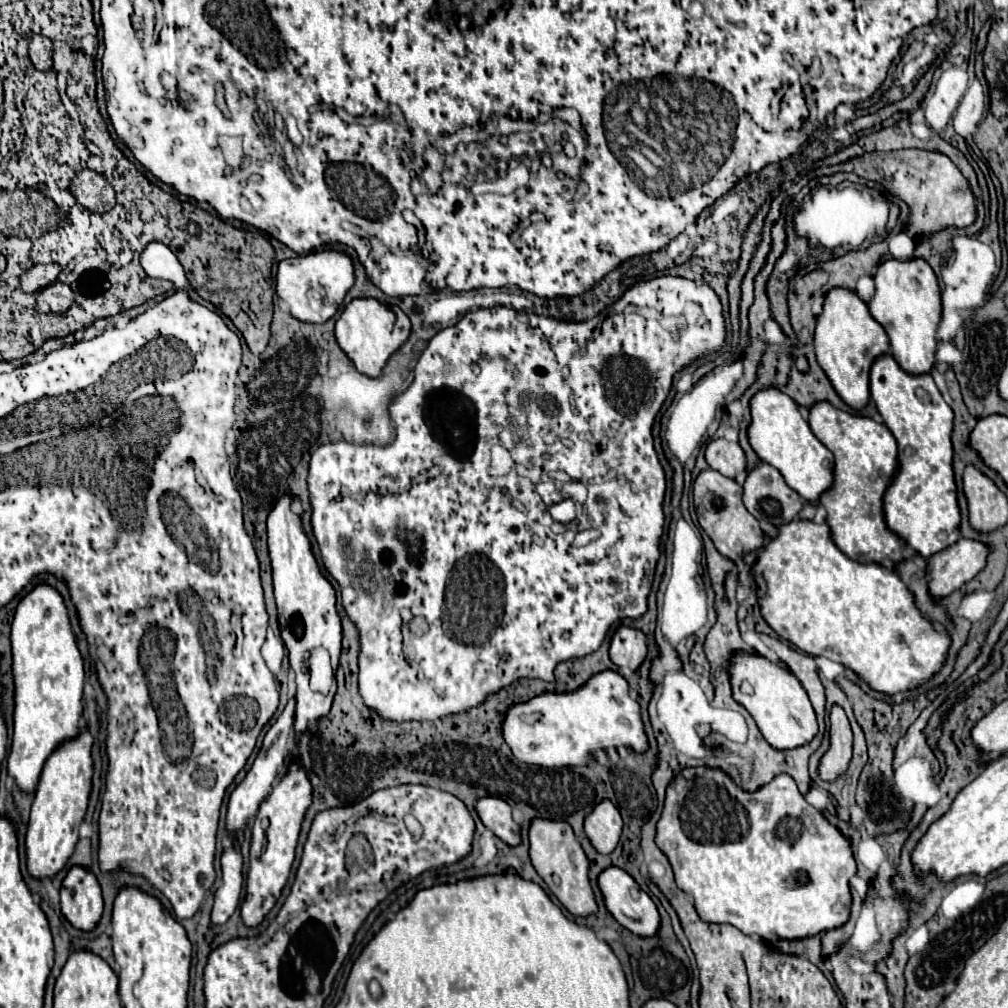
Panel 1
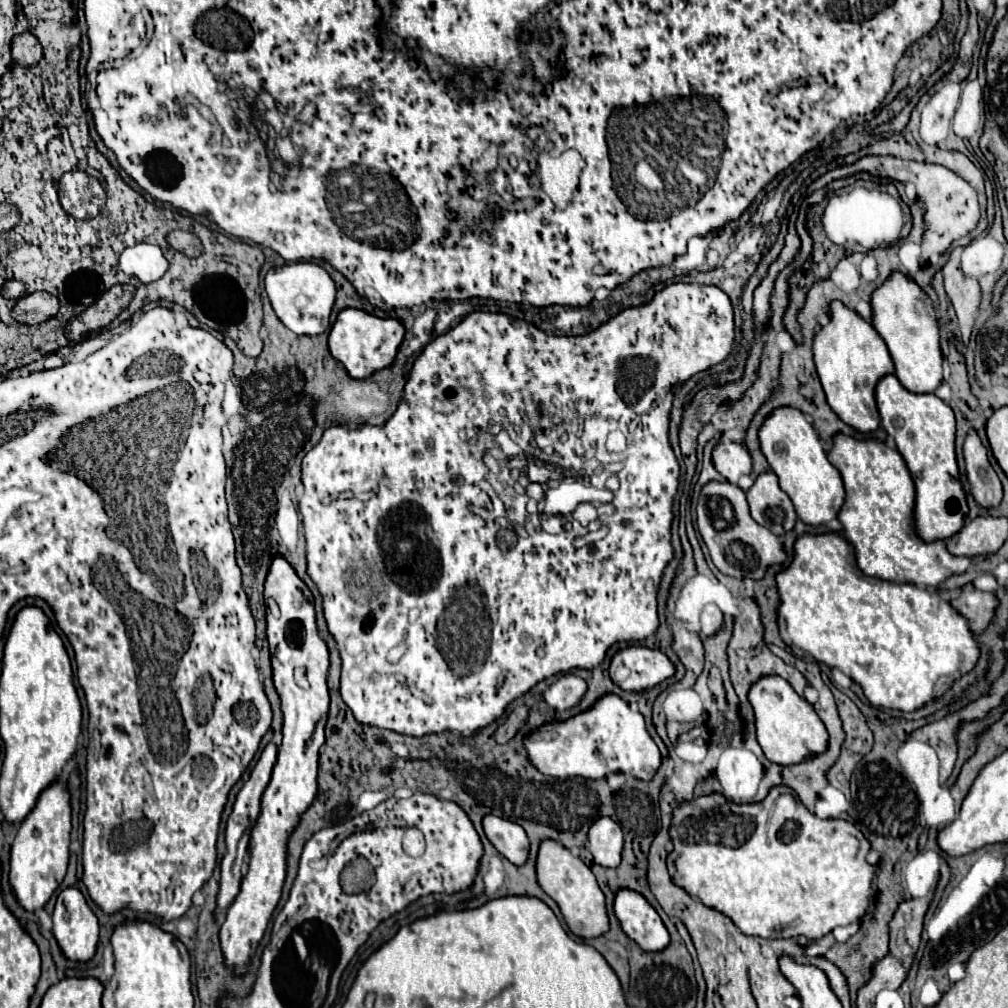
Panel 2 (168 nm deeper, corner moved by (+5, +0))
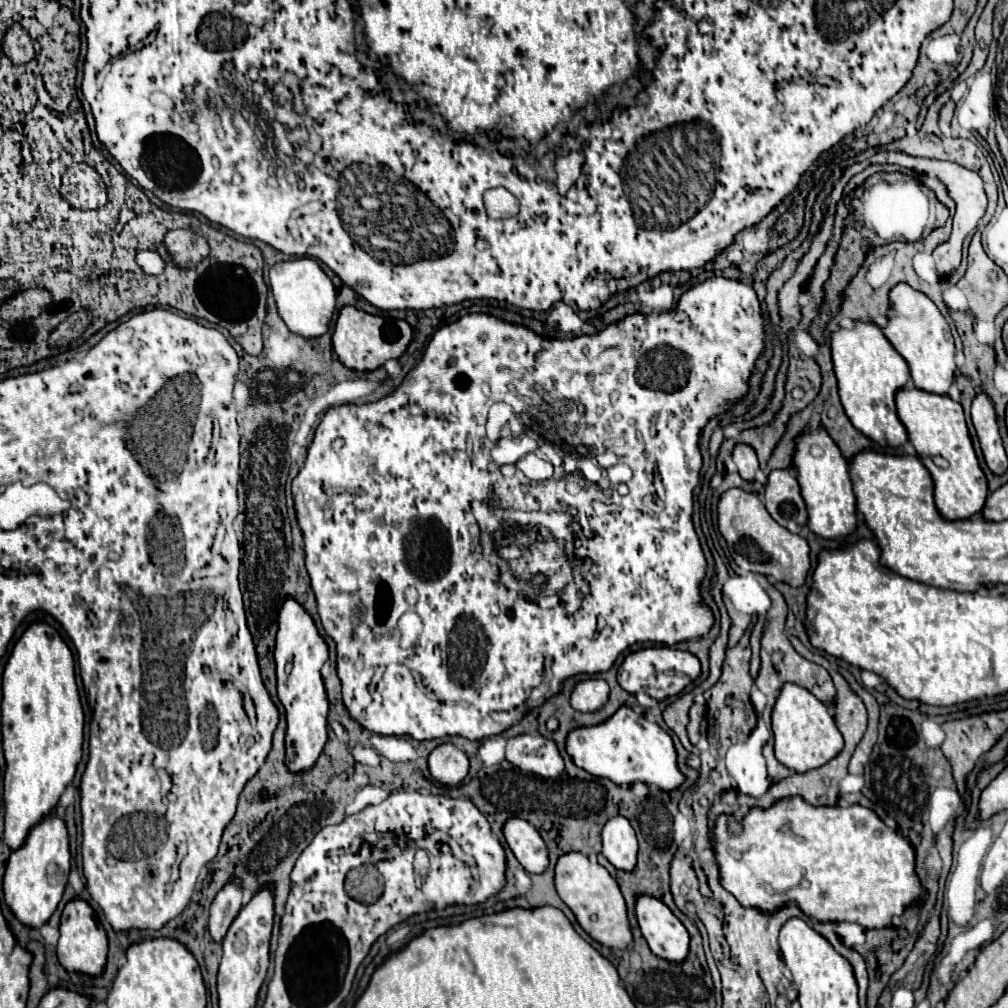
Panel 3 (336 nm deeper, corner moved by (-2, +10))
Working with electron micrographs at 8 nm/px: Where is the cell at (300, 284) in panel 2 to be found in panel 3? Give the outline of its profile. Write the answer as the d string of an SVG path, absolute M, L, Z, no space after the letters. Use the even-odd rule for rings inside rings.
M290 259L280 261L270 267L270 287L278 305L278 313L290 331L302 337L320 337L328 331L330 319L336 309L336 289L322 267L310 259Z

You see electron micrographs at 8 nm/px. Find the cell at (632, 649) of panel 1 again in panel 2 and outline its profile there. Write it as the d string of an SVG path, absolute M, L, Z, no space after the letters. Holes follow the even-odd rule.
M627 647L617 651L609 667L611 681L623 691L645 693L675 675L675 665L657 649Z

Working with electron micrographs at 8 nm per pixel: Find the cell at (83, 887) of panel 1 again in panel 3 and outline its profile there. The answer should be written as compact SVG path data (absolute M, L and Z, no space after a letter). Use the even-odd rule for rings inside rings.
M74 897L66 903L60 919L60 941L58 941L58 961L68 971L82 971L88 975L100 975L106 965L106 953L108 953L108 937L98 921L96 911L90 907L90 903L82 897Z

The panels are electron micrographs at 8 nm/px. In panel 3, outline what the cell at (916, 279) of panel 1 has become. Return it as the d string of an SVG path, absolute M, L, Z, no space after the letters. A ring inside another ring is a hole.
M908 283L894 285L888 297L890 297L892 315L888 317L884 335L894 345L894 349L906 359L914 387L922 391L946 395L948 387L952 385L954 369L956 369L954 341L948 321L944 319L944 315L928 295L912 289Z

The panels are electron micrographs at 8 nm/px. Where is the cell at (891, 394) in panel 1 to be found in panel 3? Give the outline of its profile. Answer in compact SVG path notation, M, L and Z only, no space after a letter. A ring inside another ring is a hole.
M904 387L896 393L896 409L902 425L908 431L908 439L916 449L918 459L932 475L934 501L940 515L948 521L956 521L980 513L988 495L988 485L968 435L962 405L948 395Z

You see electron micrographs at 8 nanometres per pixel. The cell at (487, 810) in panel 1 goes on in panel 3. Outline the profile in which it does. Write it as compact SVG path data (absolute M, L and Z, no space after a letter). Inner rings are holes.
M512 817L512 821L504 823L504 837L508 847L528 873L542 873L546 869L546 843L542 841L540 833L536 833L534 825Z

